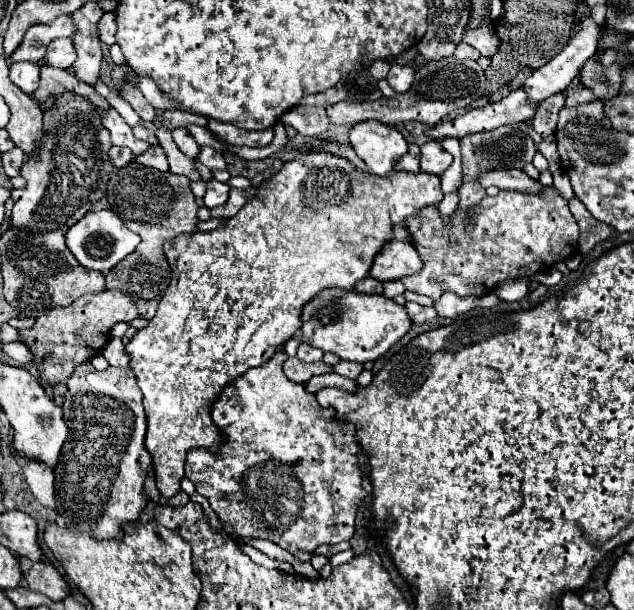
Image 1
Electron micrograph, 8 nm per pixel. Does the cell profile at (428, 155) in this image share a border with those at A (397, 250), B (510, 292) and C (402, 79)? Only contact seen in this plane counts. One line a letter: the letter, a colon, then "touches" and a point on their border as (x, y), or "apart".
A: apart
B: apart
C: apart

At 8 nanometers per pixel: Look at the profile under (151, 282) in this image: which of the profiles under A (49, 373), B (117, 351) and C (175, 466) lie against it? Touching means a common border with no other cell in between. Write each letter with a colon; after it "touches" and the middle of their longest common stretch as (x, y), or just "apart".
A: touches (128, 295)
B: apart
C: touches (169, 266)

